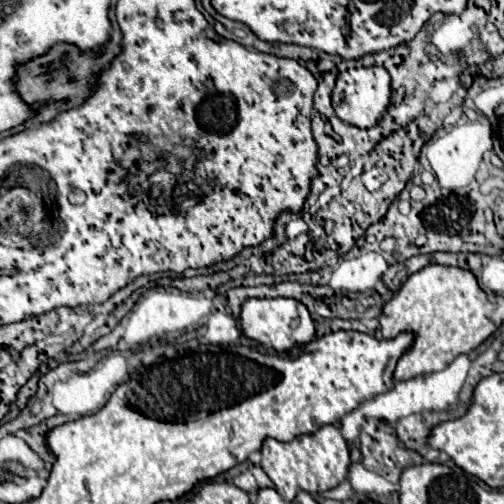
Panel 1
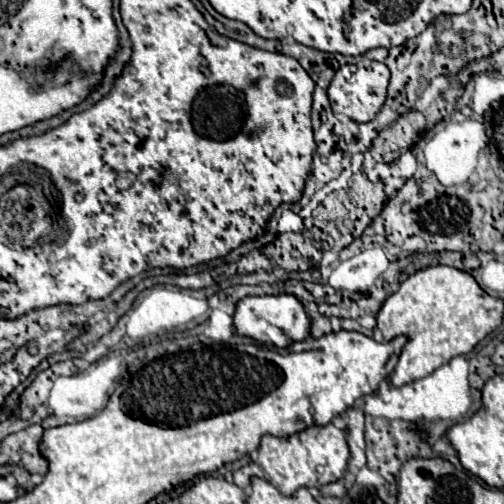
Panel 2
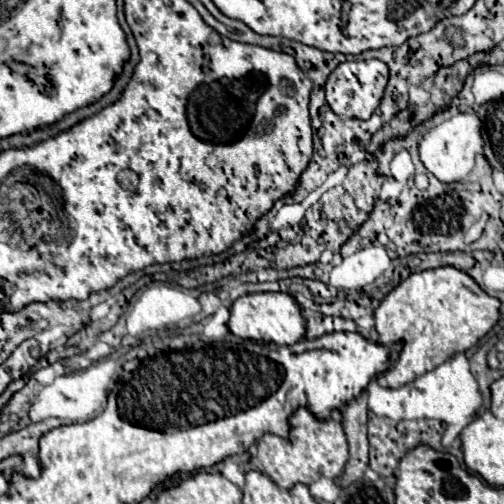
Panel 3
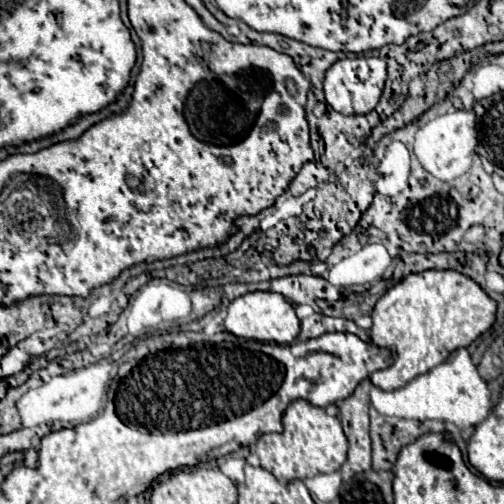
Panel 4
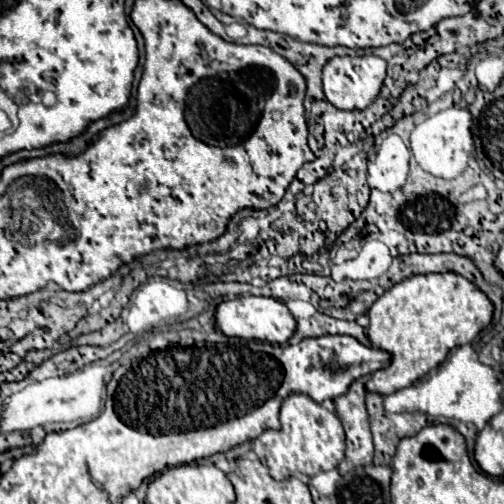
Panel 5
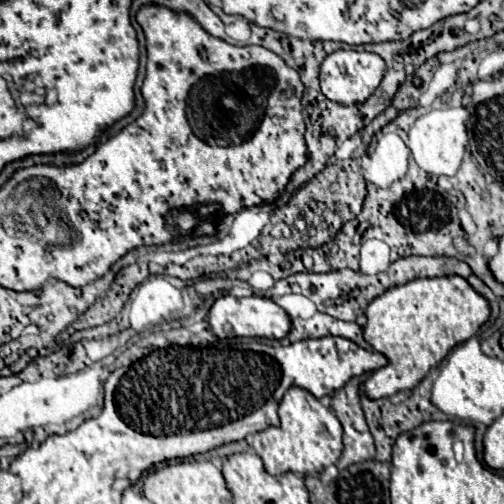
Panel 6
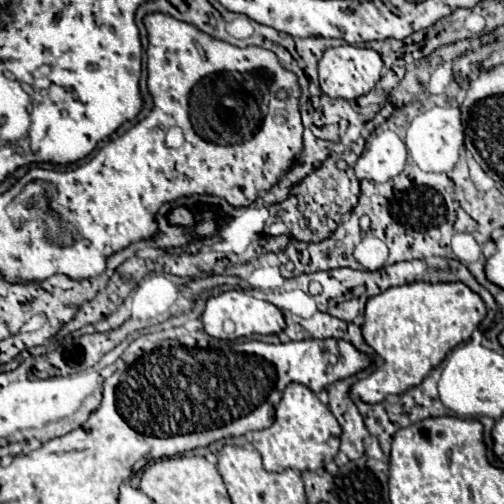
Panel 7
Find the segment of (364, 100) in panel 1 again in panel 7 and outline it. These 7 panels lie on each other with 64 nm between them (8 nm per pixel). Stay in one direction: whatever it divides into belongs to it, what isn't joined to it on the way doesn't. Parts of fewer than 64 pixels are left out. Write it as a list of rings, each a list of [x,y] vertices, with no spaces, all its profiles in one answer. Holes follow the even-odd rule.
[[[338,46],[338,48],[328,48],[318,62],[318,72],[320,72],[320,88],[326,96],[330,98],[344,98],[344,100],[356,100],[364,94],[368,94],[380,80],[382,76],[382,58],[378,52],[370,48],[354,48],[354,46]]]

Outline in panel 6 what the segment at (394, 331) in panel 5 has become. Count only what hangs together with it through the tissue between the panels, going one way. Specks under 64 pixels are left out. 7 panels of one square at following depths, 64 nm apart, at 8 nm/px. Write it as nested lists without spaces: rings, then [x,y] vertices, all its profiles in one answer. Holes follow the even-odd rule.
[[[460,276],[416,278],[406,284],[394,286],[386,290],[382,296],[374,298],[366,308],[366,316],[368,324],[364,328],[364,340],[376,352],[384,354],[390,360],[390,364],[386,368],[374,370],[372,376],[362,384],[362,392],[366,392],[368,398],[388,398],[400,390],[412,390],[428,374],[430,368],[438,366],[446,358],[448,350],[476,336],[478,328],[490,318],[490,304]]]

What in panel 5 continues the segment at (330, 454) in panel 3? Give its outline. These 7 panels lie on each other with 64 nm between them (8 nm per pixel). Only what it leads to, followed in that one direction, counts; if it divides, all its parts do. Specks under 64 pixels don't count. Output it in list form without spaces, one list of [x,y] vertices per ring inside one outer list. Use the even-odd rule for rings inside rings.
[[[292,394],[284,400],[280,410],[280,430],[266,430],[254,442],[252,450],[258,460],[270,468],[270,476],[276,480],[286,480],[294,472],[304,476],[314,476],[324,470],[336,468],[346,450],[344,430],[334,412],[328,412],[322,404],[314,402],[304,394]]]

